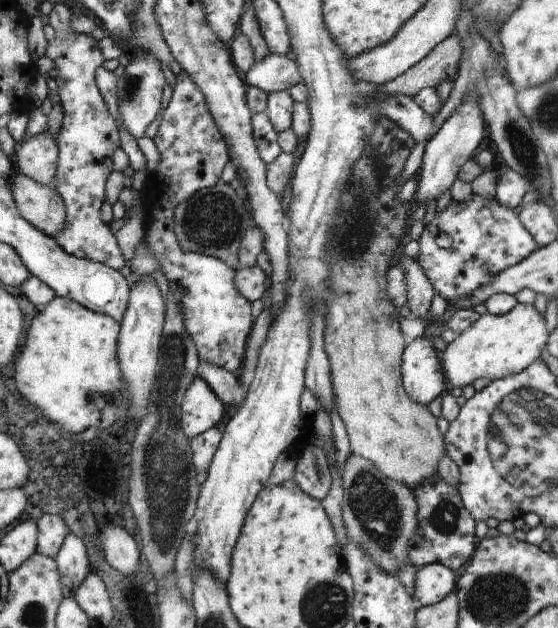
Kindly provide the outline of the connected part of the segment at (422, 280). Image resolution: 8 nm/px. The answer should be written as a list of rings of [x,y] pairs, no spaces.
[[[404,254],[398,259],[404,271],[407,273],[408,307],[411,317],[420,319],[429,315],[432,297],[436,293],[429,278],[424,273],[423,267],[415,258],[410,258]]]

